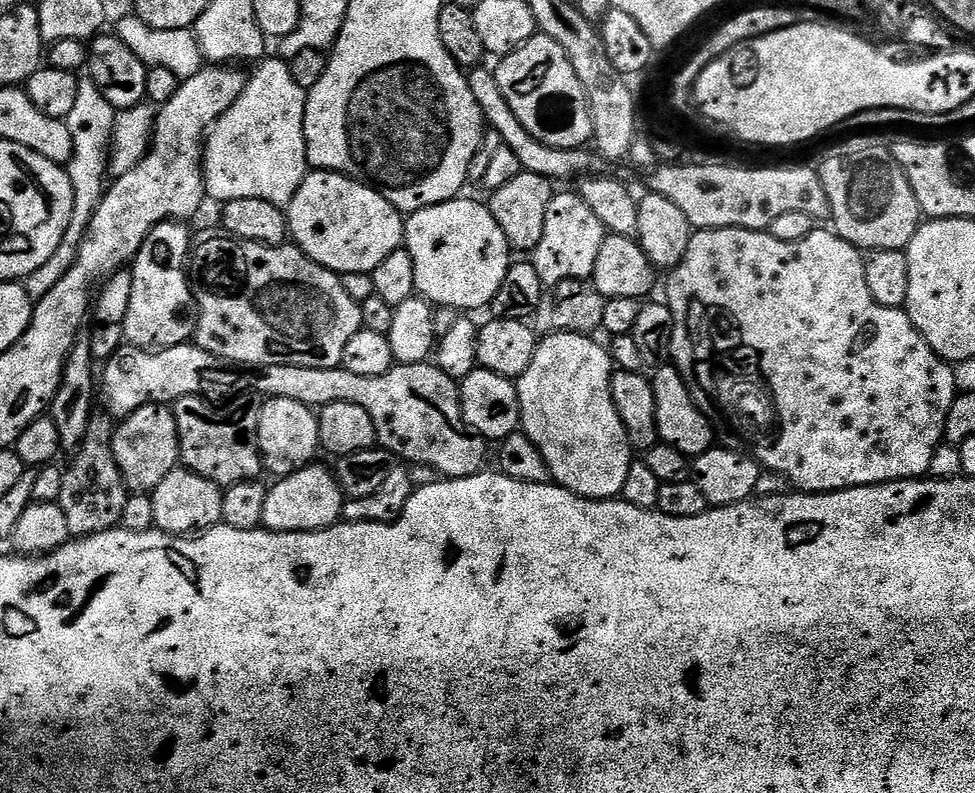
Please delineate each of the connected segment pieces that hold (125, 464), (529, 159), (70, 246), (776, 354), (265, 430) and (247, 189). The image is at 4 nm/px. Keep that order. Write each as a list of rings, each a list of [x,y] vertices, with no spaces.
[[[147,404],[139,408],[115,429],[112,438],[114,458],[124,475],[124,482],[136,494],[148,494],[157,488],[178,467],[180,460],[180,435],[176,429],[173,409],[159,404]]]
[[[477,66],[471,69],[467,73],[468,85],[471,86],[474,98],[482,110],[487,127],[501,135],[503,147],[514,150],[514,154],[518,154],[518,162],[523,171],[545,176],[547,180],[553,182],[572,180],[575,176],[584,178],[597,171],[596,160],[598,161],[598,156],[591,147],[550,148],[542,143],[541,140],[535,140],[526,130],[526,126],[522,126],[522,122],[518,122],[514,110],[510,110],[510,102],[506,102],[495,75],[489,69],[487,72],[486,69],[487,67],[484,66]]]
[[[90,78],[80,80],[78,95],[74,100],[74,107],[66,121],[74,142],[74,152],[69,160],[66,171],[74,189],[74,214],[71,215],[70,226],[63,236],[58,250],[51,256],[45,266],[40,267],[31,276],[27,277],[26,287],[34,300],[44,297],[62,280],[69,268],[75,263],[77,250],[92,221],[93,214],[101,202],[106,191],[108,180],[108,164],[111,160],[111,145],[113,123],[116,120],[116,110],[103,98],[96,84]]]
[[[705,228],[696,230],[692,233],[692,241],[686,250],[686,254],[682,258],[682,262],[678,267],[671,269],[668,280],[668,297],[666,303],[668,309],[672,311],[672,320],[684,320],[686,315],[686,306],[690,306],[690,302],[696,300],[704,300],[704,304],[714,306],[716,308],[728,308],[728,312],[732,312],[732,316],[736,316],[736,320],[740,320],[740,328],[744,328],[744,336],[748,336],[748,344],[752,344],[752,348],[760,348],[760,356],[764,356],[764,368],[768,368],[768,376],[772,384],[772,389],[776,391],[776,401],[780,403],[780,412],[784,416],[784,429],[782,435],[776,438],[775,452],[770,454],[766,463],[763,465],[767,471],[781,472],[786,479],[792,484],[797,484],[799,491],[804,494],[823,494],[825,492],[843,492],[846,488],[866,488],[874,484],[891,484],[894,480],[914,480],[924,478],[931,473],[932,459],[936,457],[936,451],[942,446],[944,440],[944,431],[946,430],[946,418],[950,414],[950,406],[956,400],[958,389],[956,387],[956,373],[953,365],[949,361],[941,360],[937,356],[932,347],[924,341],[922,334],[910,322],[907,311],[904,308],[883,308],[879,302],[870,294],[870,286],[866,286],[866,270],[864,269],[865,257],[862,255],[861,249],[855,248],[850,242],[846,242],[835,231],[820,232],[813,230],[806,238],[795,240],[794,242],[782,242],[778,238],[772,236],[771,231],[755,232],[754,230],[746,230],[745,228]]]
[[[274,396],[265,399],[265,404],[259,405],[260,417],[258,418],[258,442],[260,443],[260,455],[265,469],[273,472],[273,477],[283,478],[292,472],[297,472],[299,468],[307,468],[313,463],[316,452],[321,451],[320,435],[318,426],[320,421],[317,413],[309,405],[291,400],[285,396]]]
[[[275,58],[265,59],[259,65],[260,68],[244,85],[244,92],[234,102],[234,106],[230,106],[230,110],[226,110],[226,114],[222,114],[222,118],[212,125],[206,136],[206,147],[204,150],[204,190],[209,197],[212,196],[219,202],[227,202],[237,200],[238,198],[260,198],[262,202],[270,202],[287,206],[294,196],[298,194],[298,190],[302,186],[302,182],[307,178],[310,171],[308,163],[308,151],[306,150],[306,138],[304,137],[304,115],[306,114],[306,89],[298,86],[298,82],[294,82],[291,67],[283,59]]]

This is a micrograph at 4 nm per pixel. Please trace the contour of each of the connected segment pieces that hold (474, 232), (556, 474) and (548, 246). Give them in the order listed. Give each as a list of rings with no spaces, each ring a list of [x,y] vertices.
[[[464,199],[423,208],[404,221],[404,244],[414,262],[416,292],[444,310],[487,309],[510,267],[508,239],[502,234],[502,226],[494,222],[487,203]]]
[[[553,332],[545,335],[536,345],[536,353],[530,362],[530,366],[515,381],[516,393],[520,399],[520,423],[523,435],[532,439],[534,446],[542,454],[546,466],[552,471],[552,480],[559,487],[569,488],[576,496],[585,496],[587,500],[611,500],[619,497],[626,486],[626,476],[630,474],[630,466],[634,463],[634,449],[632,443],[628,441],[626,430],[622,426],[622,418],[618,418],[618,410],[612,401],[612,373],[614,365],[607,347],[604,348],[598,341],[592,340],[591,335],[578,332]]]
[[[564,192],[553,195],[550,210],[546,210],[546,230],[542,230],[542,242],[530,254],[530,262],[538,270],[538,278],[546,286],[555,286],[563,280],[587,281],[594,270],[594,262],[598,262],[598,250],[602,250],[602,242],[606,229],[602,221],[575,192]]]

